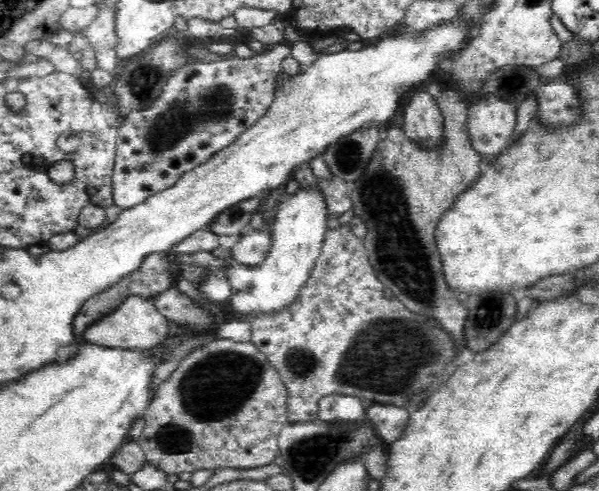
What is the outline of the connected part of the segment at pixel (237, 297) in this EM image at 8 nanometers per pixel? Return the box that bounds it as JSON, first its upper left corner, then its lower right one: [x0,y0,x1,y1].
[227,184,328,314]

